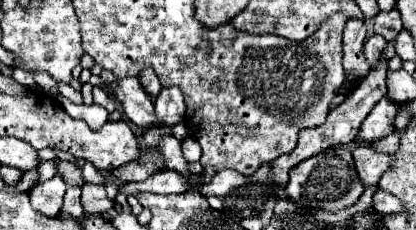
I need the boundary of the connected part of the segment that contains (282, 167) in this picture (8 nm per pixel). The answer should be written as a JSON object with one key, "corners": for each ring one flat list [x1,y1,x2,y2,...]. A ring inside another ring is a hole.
{"corners":[[390,41,388,47,386,47,386,57,378,63,378,67,374,67,374,69,368,73,366,79,362,79,362,83,346,97,346,101,344,101,342,105,338,105,336,109,332,109,332,111,328,113,326,123,320,125,320,127,304,129,304,131,300,133,300,137,298,137,296,149,294,149,292,153,288,153,288,155,282,155,282,157,274,159,274,161,270,163,270,169,272,169,272,173,274,173,272,177,274,177,274,181,276,181,278,187,286,187,286,183,288,183,288,171,290,171,294,165,298,165,298,163,302,163,304,159,310,159,310,157,322,153,322,151,328,149,328,147,344,145,344,143,354,141,354,137,358,135,358,129,360,129,362,121,366,119,366,115,368,115,368,113,372,111,372,107,386,95,386,71,388,71,386,61,392,59,394,55,396,55,396,53,394,53,394,41]]}

